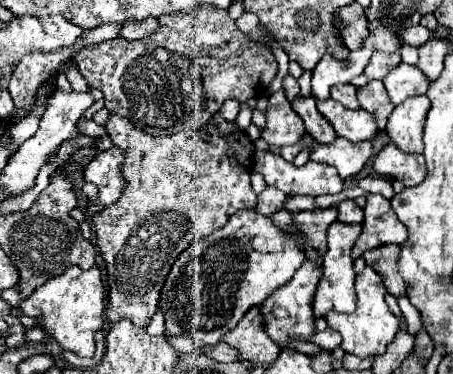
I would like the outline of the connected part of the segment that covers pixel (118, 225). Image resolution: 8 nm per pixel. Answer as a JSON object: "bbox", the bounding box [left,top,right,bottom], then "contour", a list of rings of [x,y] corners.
{"bbox":[91,114,257,326],"contour":[[[111,114],[105,130],[113,144],[127,152],[123,164],[127,188],[123,196],[115,204],[103,208],[91,220],[93,228],[97,230],[99,252],[107,262],[109,296],[105,316],[111,324],[121,318],[129,318],[137,326],[147,326],[159,306],[161,288],[169,268],[173,266],[173,260],[177,260],[177,256],[193,240],[205,238],[213,230],[225,226],[229,216],[237,210],[255,210],[257,194],[249,184],[249,172],[253,166],[253,142],[235,126],[235,122],[225,122],[221,118],[211,118],[209,124],[199,130],[183,130],[173,136],[155,138],[137,130],[129,120]]]}

